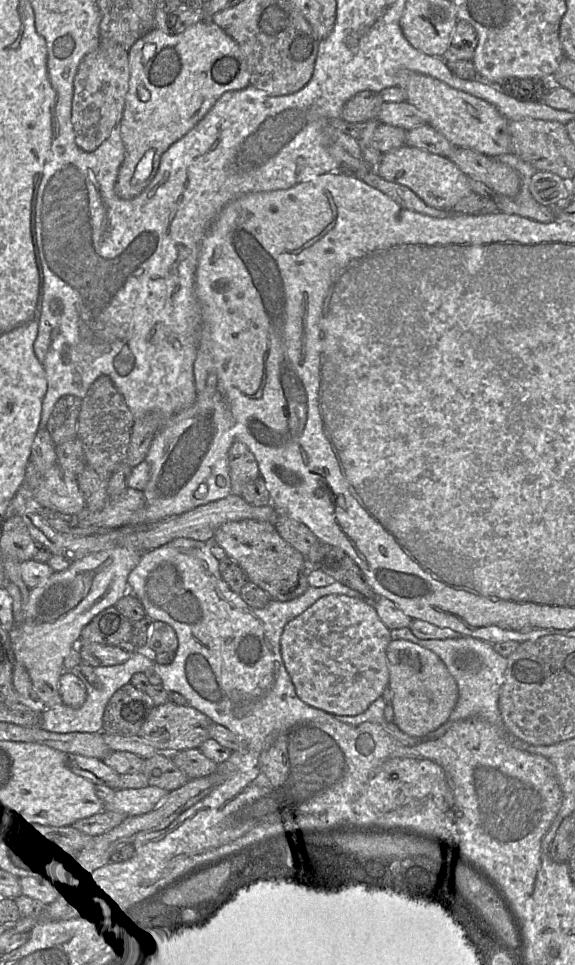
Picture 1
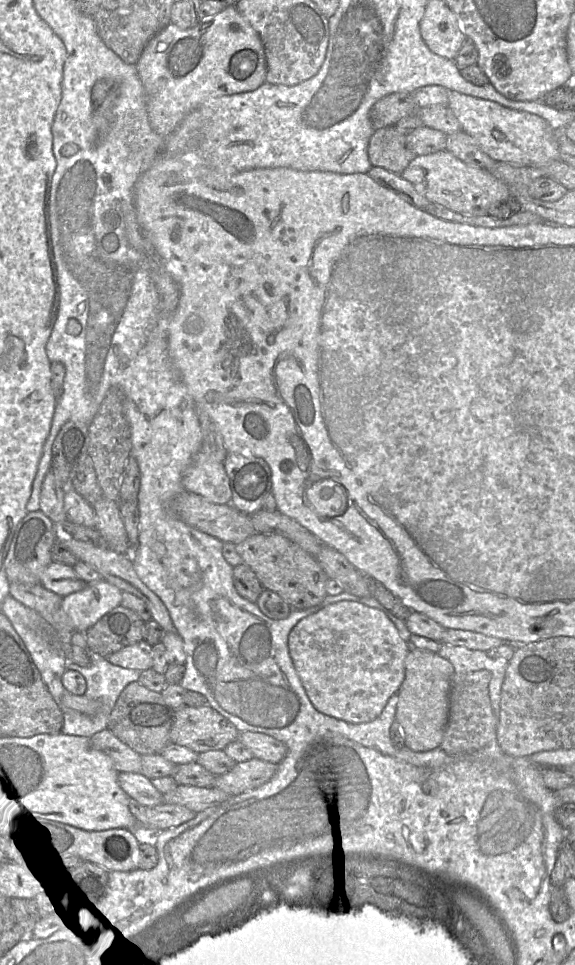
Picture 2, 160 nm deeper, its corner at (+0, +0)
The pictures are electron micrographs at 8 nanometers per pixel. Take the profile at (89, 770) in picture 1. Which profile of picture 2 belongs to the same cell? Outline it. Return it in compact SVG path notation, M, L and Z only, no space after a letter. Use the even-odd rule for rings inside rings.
M120 772L118 782L123 791L142 806L155 807L163 803L163 796L150 779L139 773Z

